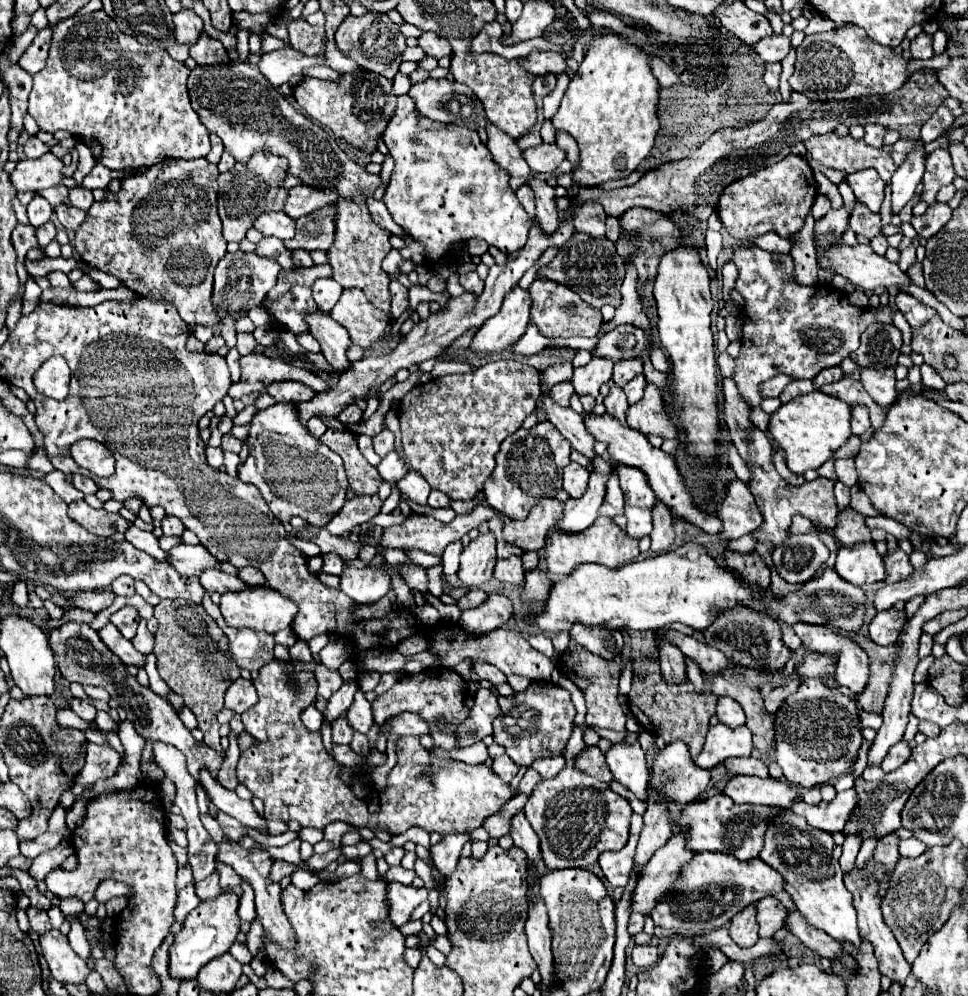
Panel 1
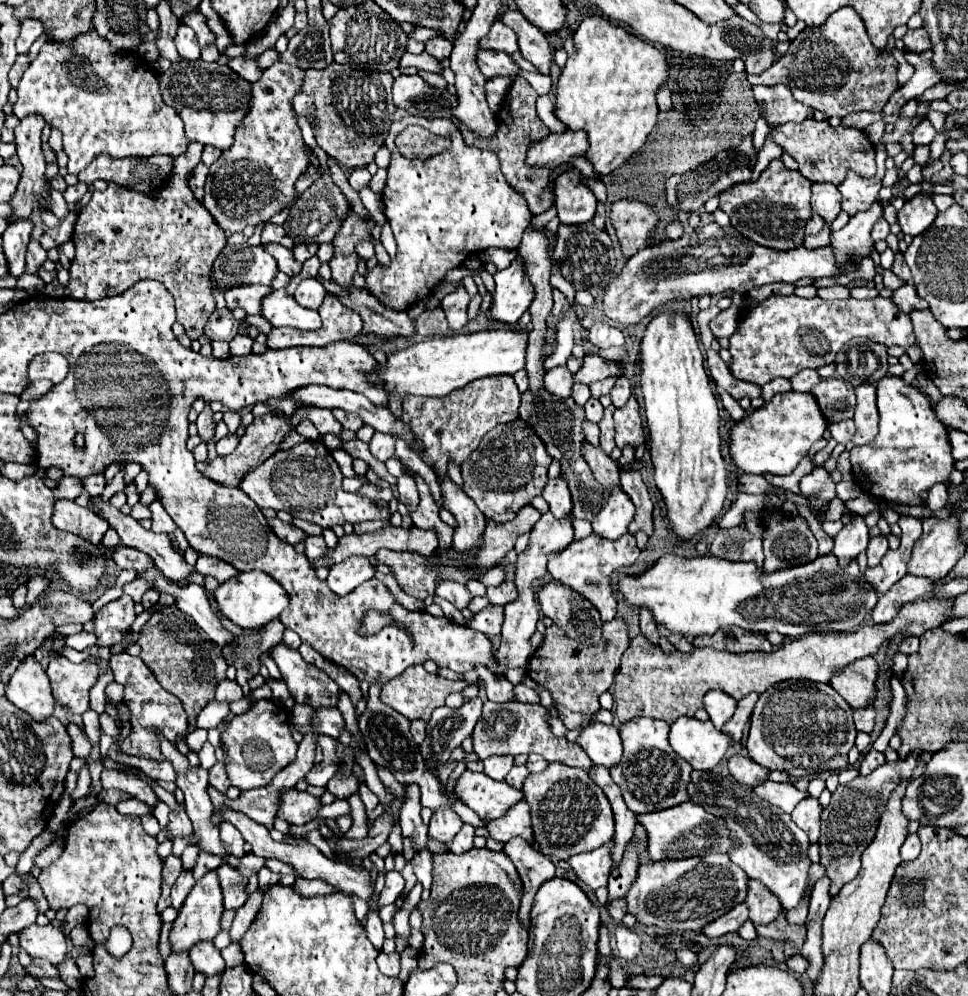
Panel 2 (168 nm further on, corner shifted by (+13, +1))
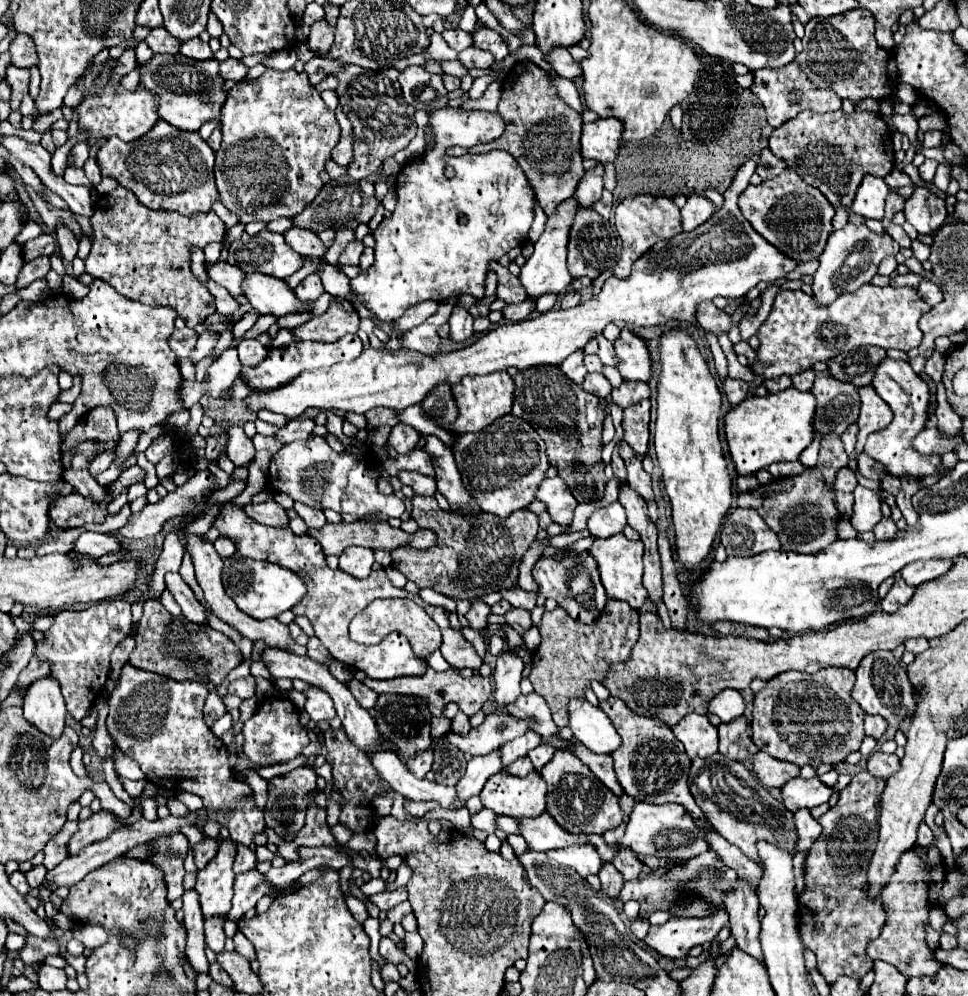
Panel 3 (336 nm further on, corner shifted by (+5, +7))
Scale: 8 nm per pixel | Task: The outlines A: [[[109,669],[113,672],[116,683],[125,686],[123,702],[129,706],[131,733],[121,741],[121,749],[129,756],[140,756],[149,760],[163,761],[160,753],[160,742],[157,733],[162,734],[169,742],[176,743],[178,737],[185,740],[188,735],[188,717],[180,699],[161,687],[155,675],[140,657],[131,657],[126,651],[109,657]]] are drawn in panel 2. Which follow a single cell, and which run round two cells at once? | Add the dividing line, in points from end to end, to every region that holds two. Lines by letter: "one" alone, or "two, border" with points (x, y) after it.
A: one

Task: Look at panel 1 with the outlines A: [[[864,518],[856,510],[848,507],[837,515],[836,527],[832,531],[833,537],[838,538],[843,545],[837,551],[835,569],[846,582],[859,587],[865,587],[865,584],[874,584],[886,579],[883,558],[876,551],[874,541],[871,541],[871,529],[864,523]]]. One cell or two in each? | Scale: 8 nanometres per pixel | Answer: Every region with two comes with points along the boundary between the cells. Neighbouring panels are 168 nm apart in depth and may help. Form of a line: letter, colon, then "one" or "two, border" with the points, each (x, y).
A: two, border (870, 541), (857, 541), (843, 546)

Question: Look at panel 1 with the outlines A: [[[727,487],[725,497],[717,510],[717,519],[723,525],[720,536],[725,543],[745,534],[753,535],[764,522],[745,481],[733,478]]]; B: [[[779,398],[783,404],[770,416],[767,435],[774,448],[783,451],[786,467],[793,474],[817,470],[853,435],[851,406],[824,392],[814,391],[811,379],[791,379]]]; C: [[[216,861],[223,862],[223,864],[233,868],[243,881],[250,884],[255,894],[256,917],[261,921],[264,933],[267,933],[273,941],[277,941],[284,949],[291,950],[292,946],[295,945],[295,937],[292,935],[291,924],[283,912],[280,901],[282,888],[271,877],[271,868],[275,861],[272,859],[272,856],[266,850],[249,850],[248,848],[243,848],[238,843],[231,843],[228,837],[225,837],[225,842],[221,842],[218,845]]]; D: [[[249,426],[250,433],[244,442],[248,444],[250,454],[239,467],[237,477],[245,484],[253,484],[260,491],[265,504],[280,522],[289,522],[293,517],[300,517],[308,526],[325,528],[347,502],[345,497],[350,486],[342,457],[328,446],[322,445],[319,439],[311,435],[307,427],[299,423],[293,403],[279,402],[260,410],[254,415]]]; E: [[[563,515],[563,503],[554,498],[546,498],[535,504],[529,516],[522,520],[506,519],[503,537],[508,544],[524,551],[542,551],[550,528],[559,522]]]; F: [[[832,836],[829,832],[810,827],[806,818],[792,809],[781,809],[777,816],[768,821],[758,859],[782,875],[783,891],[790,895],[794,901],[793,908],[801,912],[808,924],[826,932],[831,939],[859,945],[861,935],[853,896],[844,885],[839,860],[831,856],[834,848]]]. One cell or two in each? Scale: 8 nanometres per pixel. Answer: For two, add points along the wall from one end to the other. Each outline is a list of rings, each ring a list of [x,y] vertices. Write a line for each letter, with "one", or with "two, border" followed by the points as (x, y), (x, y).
A: one
B: two, border (813, 391), (803, 393), (783, 403)
C: one
D: one
E: one
F: one

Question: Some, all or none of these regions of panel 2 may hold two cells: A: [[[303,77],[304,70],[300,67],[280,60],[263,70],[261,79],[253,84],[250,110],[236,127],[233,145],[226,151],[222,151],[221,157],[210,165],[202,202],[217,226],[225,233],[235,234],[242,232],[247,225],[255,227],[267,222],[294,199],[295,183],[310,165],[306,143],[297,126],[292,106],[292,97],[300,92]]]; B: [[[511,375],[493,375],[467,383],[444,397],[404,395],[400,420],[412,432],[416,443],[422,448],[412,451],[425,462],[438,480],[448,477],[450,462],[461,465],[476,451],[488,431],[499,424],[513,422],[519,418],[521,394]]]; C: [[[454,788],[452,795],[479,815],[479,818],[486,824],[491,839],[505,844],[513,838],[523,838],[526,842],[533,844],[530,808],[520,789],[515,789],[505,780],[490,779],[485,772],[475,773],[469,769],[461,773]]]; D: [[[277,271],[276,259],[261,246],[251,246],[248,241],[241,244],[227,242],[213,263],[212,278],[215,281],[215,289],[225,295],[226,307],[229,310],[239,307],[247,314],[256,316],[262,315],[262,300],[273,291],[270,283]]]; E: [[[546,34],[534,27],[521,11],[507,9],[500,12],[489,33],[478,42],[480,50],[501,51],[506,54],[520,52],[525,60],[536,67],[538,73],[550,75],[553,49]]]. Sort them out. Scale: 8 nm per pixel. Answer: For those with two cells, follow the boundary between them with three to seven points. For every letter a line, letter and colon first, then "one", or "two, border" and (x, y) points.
A: one
B: one
C: two, border (523, 800), (515, 802), (500, 817), (492, 818), (485, 823)
D: two, border (269, 286), (246, 283), (243, 286), (231, 287), (224, 294)
E: two, border (498, 20), (507, 25), (516, 34), (518, 51)

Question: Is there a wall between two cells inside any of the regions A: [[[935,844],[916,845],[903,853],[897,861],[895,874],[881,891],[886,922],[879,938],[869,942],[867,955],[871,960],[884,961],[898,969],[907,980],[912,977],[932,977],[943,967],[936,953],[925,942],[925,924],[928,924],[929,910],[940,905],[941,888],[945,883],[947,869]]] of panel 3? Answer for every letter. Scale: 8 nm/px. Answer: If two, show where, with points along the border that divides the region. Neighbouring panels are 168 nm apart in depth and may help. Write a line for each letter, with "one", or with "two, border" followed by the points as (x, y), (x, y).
A: one

